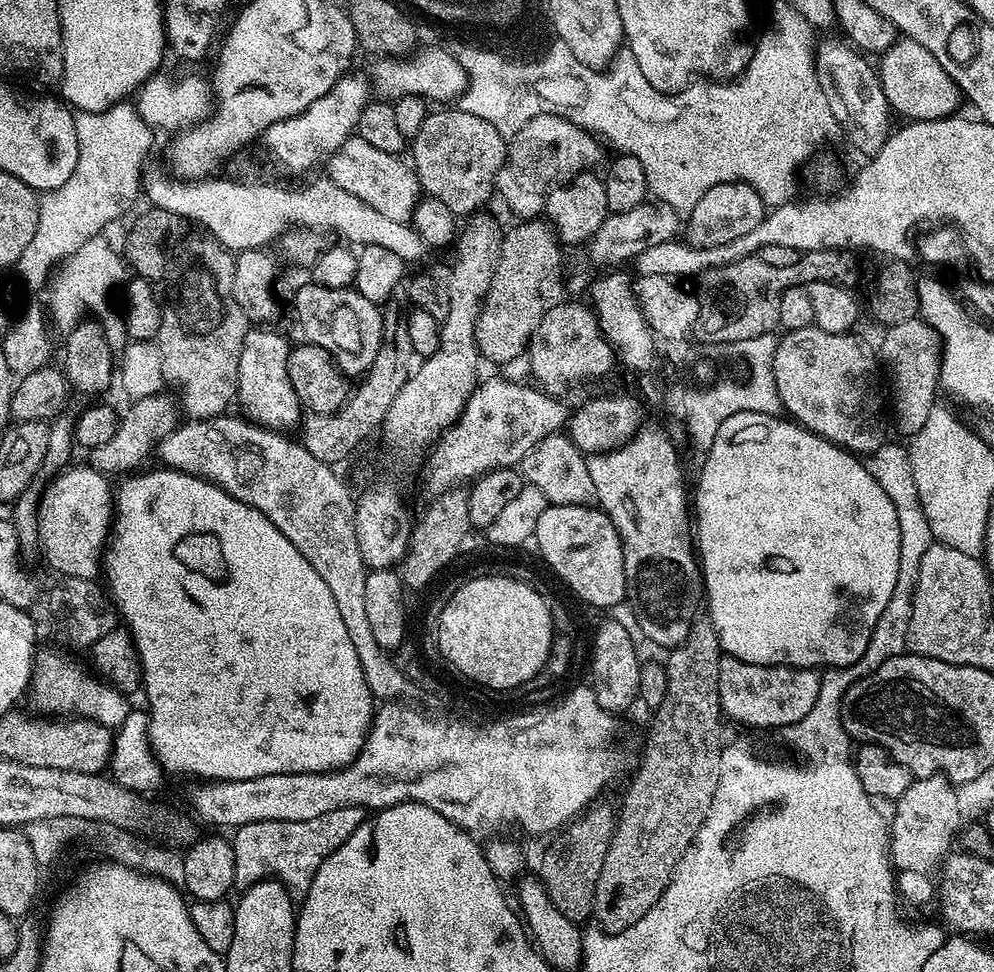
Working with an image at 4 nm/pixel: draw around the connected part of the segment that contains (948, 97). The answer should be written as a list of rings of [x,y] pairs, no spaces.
[[[897,38],[891,46],[879,57],[878,73],[882,90],[888,99],[889,106],[893,113],[908,116],[909,121],[917,120],[943,120],[951,117],[952,112],[962,104],[962,93],[959,86],[955,84],[946,74],[946,70],[918,42],[907,38]]]

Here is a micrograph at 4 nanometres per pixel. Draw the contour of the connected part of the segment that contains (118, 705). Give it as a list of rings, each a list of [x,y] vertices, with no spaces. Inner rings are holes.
[[[41,651],[34,661],[30,681],[30,697],[44,714],[79,714],[85,720],[97,720],[99,724],[119,726],[130,714],[129,697],[116,687],[105,682],[99,675],[87,672],[80,664],[59,656],[56,652]]]

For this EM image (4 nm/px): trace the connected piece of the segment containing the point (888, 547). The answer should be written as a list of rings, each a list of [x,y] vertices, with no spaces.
[[[746,412],[734,414],[733,417],[726,419],[724,427],[714,438],[713,445],[710,446],[710,450],[703,457],[704,469],[700,472],[700,485],[696,488],[696,496],[694,492],[694,540],[698,545],[698,563],[702,569],[702,588],[706,593],[706,612],[708,608],[709,613],[707,612],[707,615],[716,628],[721,649],[727,655],[734,657],[735,660],[745,660],[748,664],[774,664],[794,668],[815,669],[820,666],[816,664],[832,664],[828,666],[836,670],[847,668],[849,664],[857,664],[864,656],[864,651],[868,649],[868,643],[870,642],[870,634],[874,630],[878,618],[882,618],[882,610],[886,610],[886,602],[890,602],[890,594],[894,594],[894,582],[898,582],[898,554],[900,553],[898,514],[894,514],[894,502],[890,502],[890,498],[886,498],[886,490],[882,490],[882,486],[878,486],[878,482],[874,482],[874,478],[868,473],[867,467],[861,461],[859,464],[856,461],[859,459],[853,453],[841,448],[839,444],[832,443],[831,440],[825,440],[823,436],[818,436],[815,432],[809,432],[807,428],[795,422],[772,424],[765,430],[764,436],[758,437],[757,440],[732,440],[736,436],[736,432],[732,428],[764,428],[768,422],[770,422],[770,416],[766,413]]]

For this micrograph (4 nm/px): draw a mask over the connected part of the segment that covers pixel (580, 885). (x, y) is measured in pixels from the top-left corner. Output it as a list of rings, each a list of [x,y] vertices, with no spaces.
[[[608,804],[585,807],[563,830],[551,837],[548,849],[540,860],[538,879],[544,884],[546,894],[554,906],[571,920],[584,922],[592,916],[594,890],[598,886],[598,874],[602,874],[602,862],[616,829],[617,813]]]

